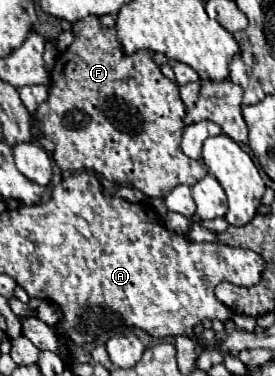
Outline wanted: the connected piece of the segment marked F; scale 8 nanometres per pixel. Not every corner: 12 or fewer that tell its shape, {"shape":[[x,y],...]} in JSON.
{"shape":[[73,22],[37,108],[53,160],[149,198],[207,166],[181,152],[179,86]]}

